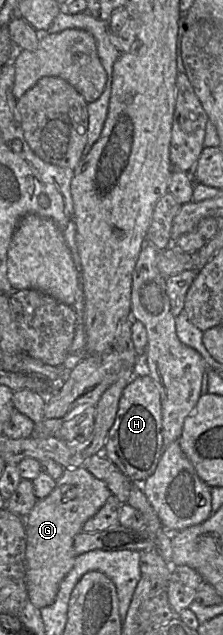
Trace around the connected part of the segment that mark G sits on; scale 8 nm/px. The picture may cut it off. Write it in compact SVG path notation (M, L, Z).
M84 466L65 469L56 486L43 499L38 499L25 518L26 588L28 600L38 609L53 603L59 585L74 565L74 537L83 524L103 506L111 491Z

